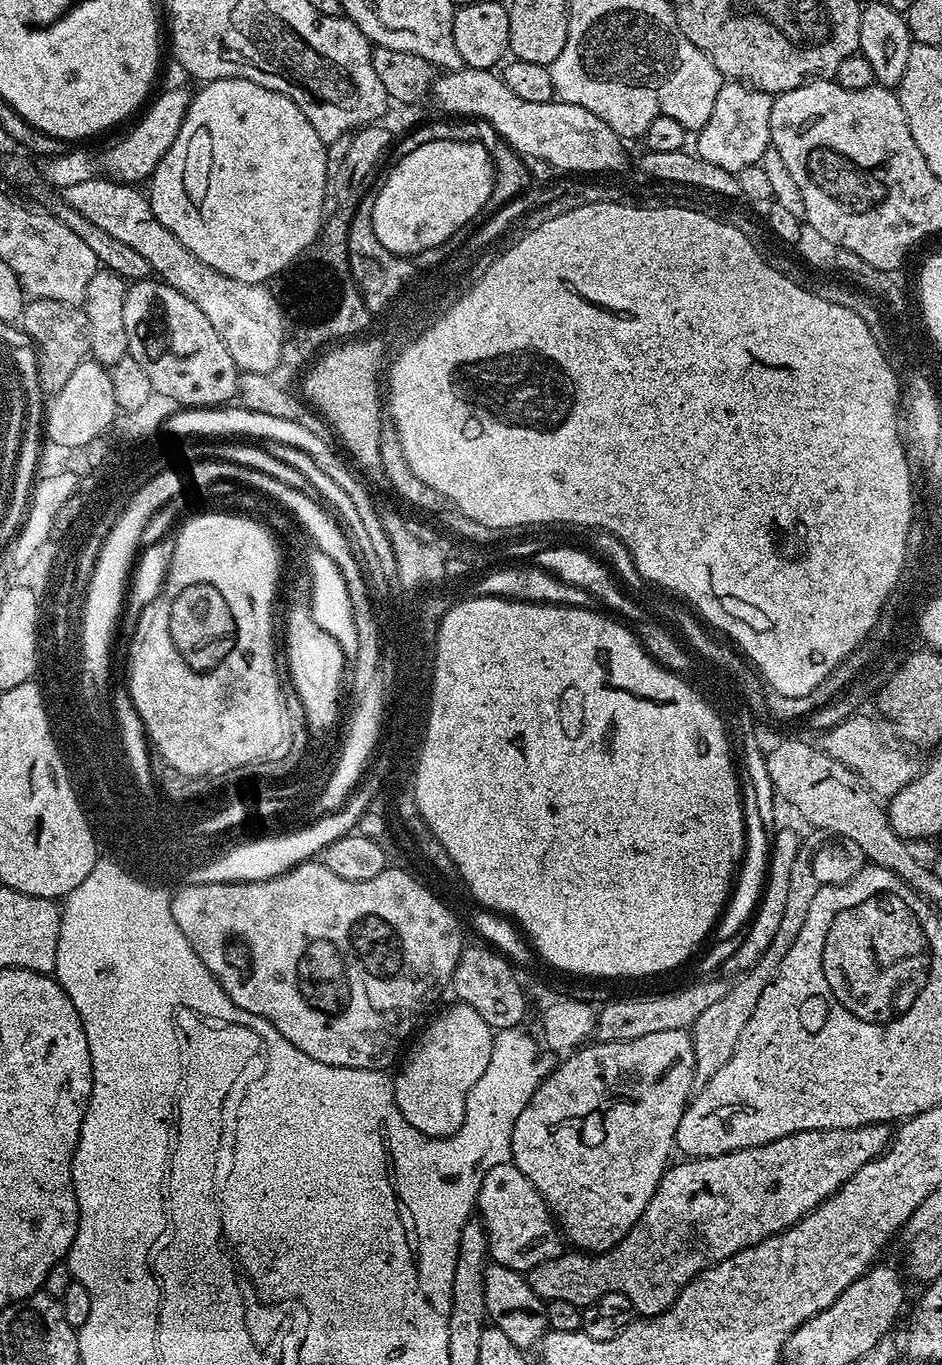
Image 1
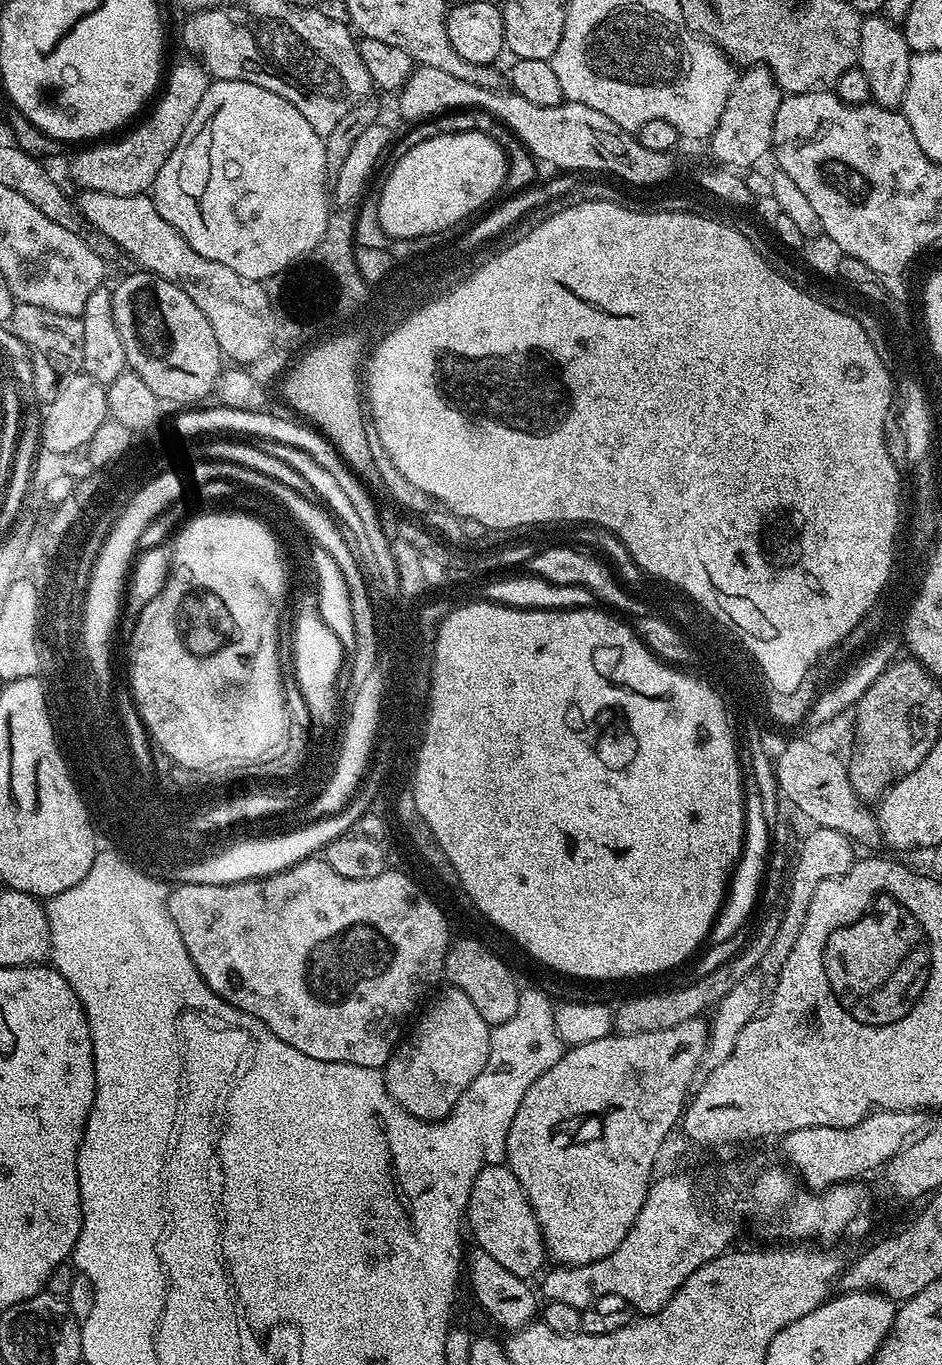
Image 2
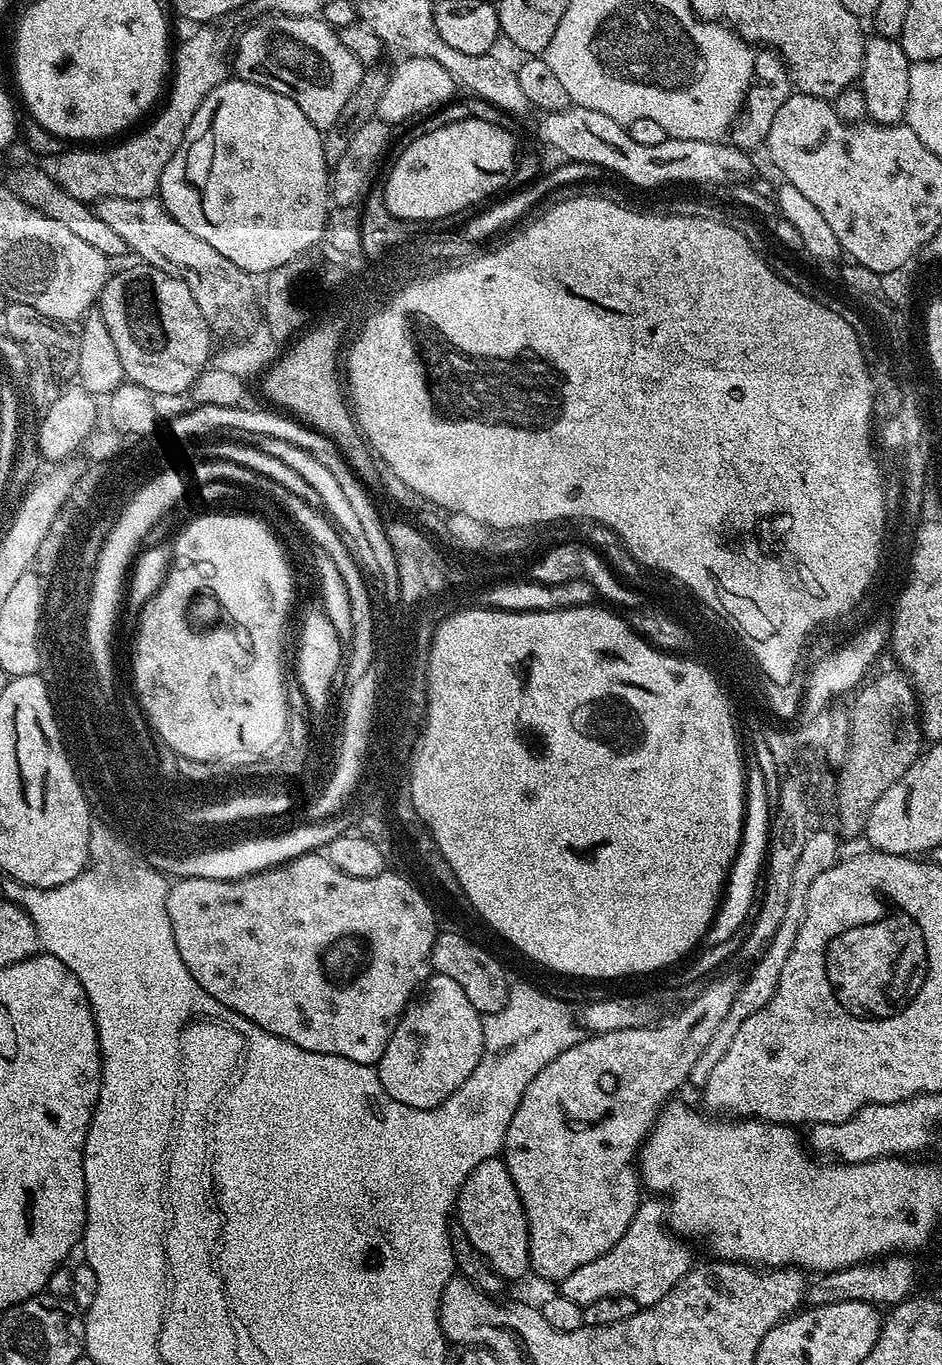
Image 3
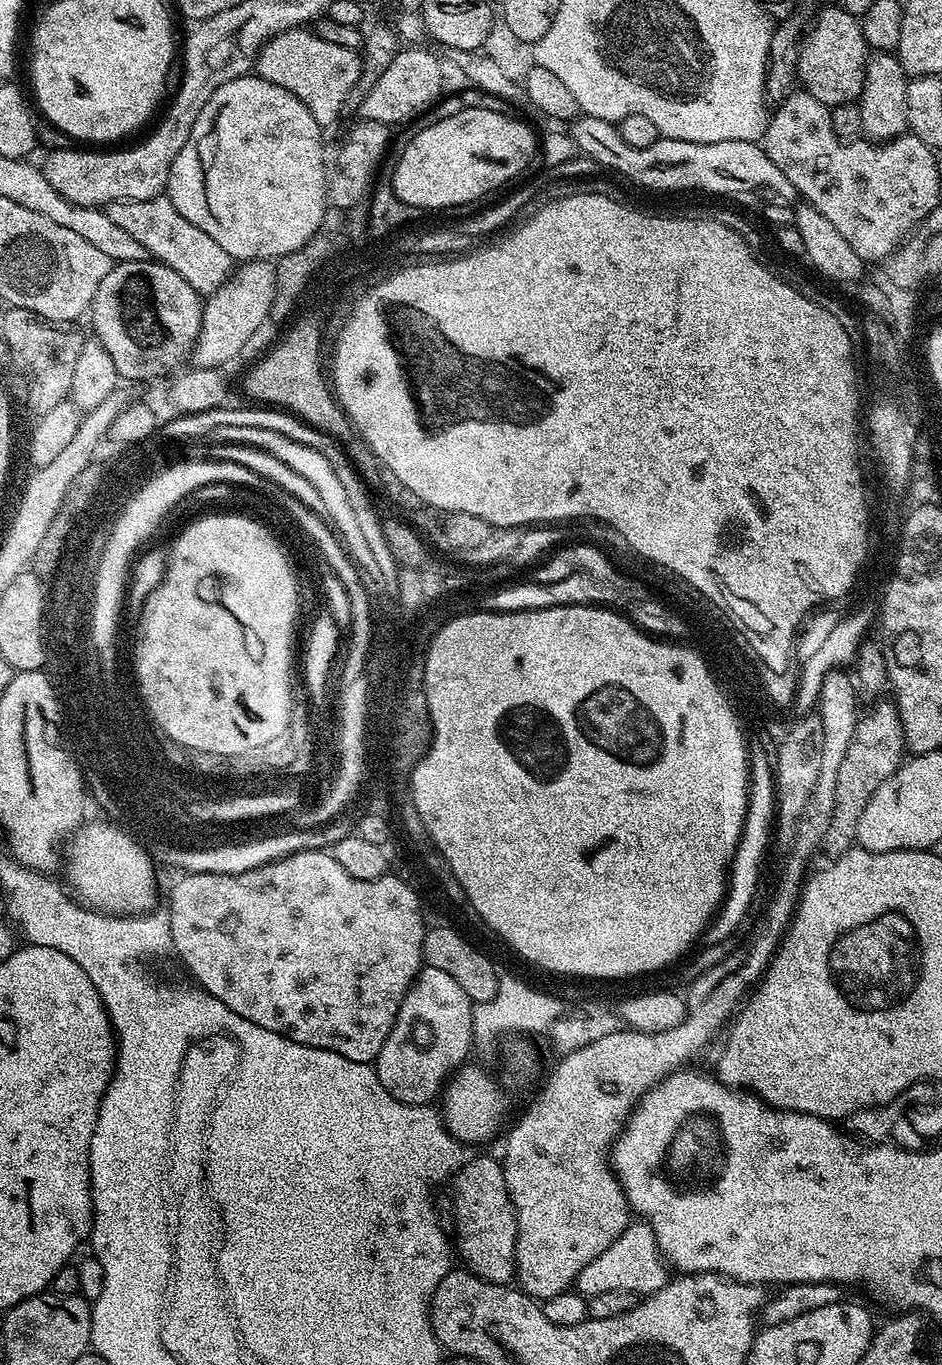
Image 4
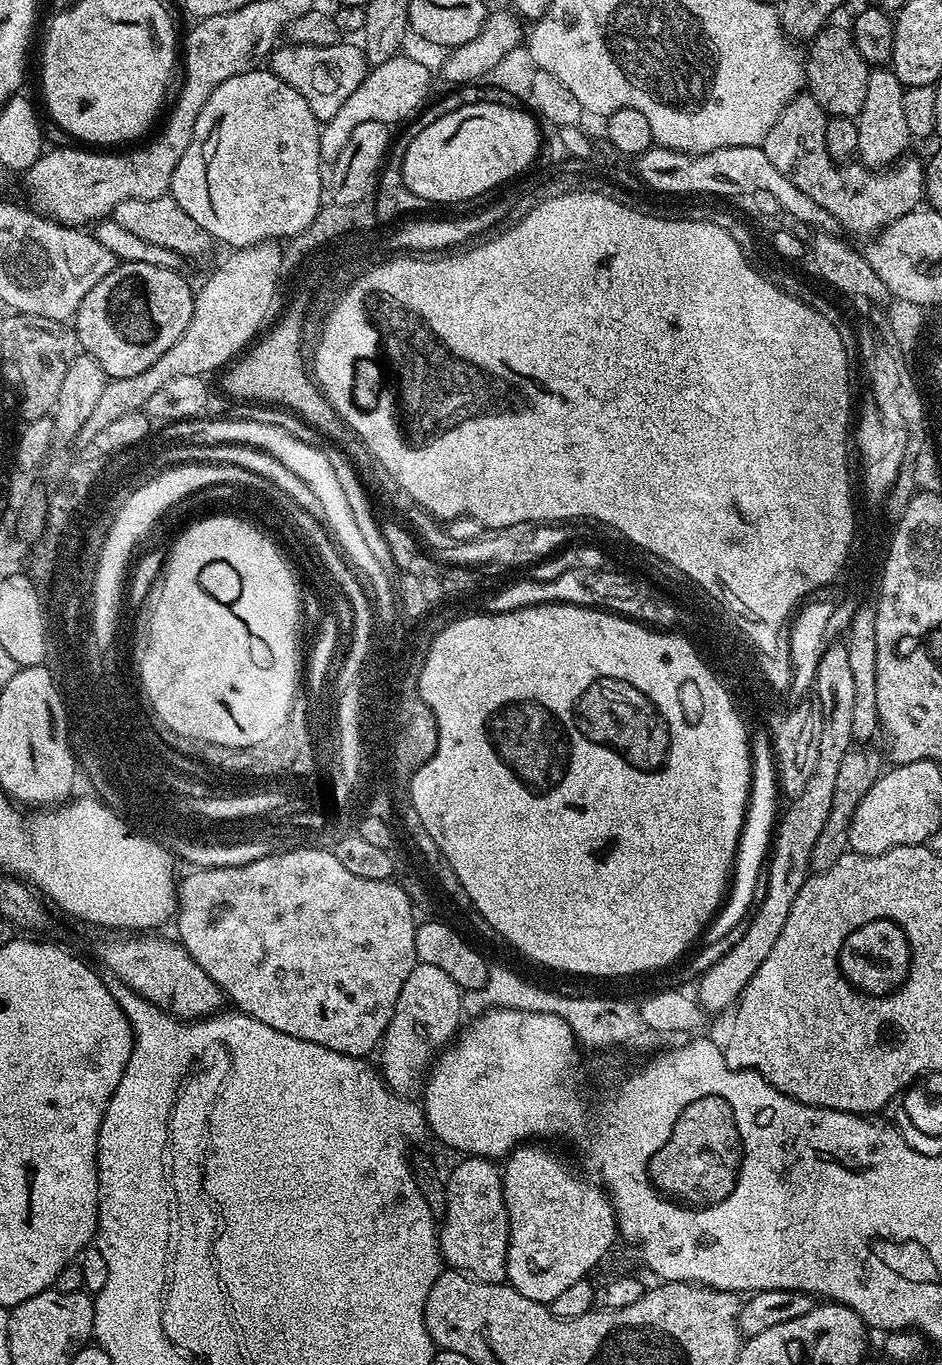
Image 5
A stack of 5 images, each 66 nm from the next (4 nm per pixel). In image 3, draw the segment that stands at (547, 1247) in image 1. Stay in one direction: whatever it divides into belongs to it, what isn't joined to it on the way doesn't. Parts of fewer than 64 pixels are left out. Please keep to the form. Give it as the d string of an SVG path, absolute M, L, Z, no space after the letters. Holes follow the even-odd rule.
M493 1158L482 1162L468 1175L456 1197L454 1216L462 1230L466 1230L470 1246L478 1250L478 1254L505 1282L529 1275L530 1242L526 1214L503 1159Z

